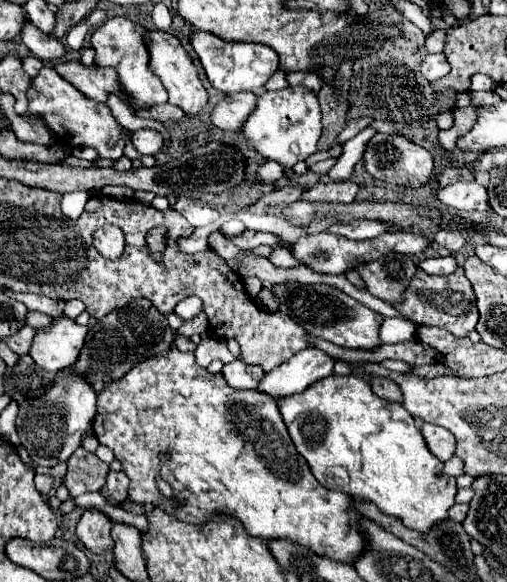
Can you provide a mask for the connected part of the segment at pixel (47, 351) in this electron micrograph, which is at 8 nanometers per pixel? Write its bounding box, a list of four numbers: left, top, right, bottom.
[30,315,88,373]

